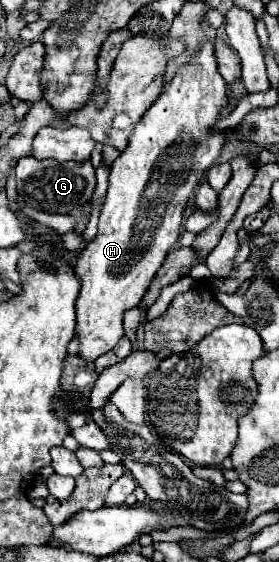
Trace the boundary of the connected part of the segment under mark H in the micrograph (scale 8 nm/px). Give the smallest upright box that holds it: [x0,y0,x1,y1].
[76,40,228,360]

